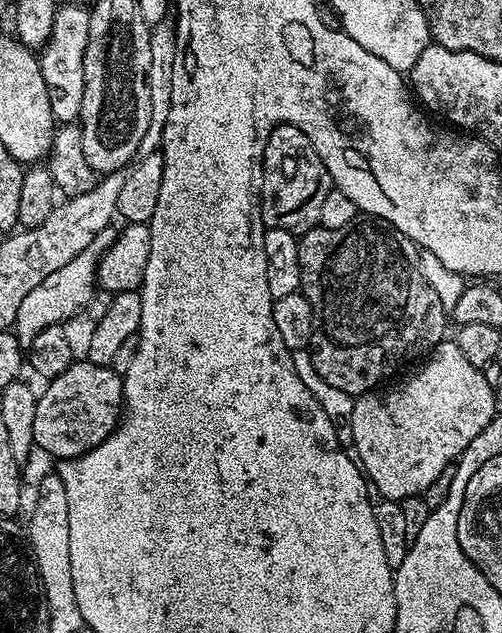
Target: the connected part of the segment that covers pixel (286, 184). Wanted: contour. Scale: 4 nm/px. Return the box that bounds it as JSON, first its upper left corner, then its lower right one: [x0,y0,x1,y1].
[260,122,334,233]

